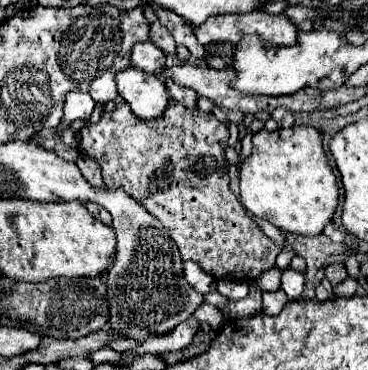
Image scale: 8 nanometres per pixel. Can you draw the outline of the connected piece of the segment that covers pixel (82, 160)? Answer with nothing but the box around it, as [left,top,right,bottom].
[75,155,105,187]

